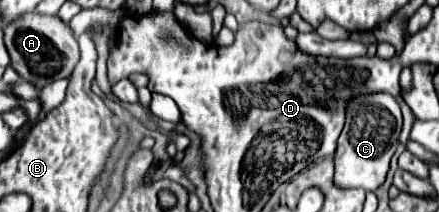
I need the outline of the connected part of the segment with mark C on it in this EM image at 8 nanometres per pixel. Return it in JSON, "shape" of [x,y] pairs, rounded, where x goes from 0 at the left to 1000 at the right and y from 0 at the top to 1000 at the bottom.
{"shape":[[[888,443],[820,453],[793,491],[788,585],[770,651],[761,726],[761,877],[770,887],[829,887],[861,896],[884,821],[893,726],[907,689],[907,632],[916,604],[911,500]]]}

